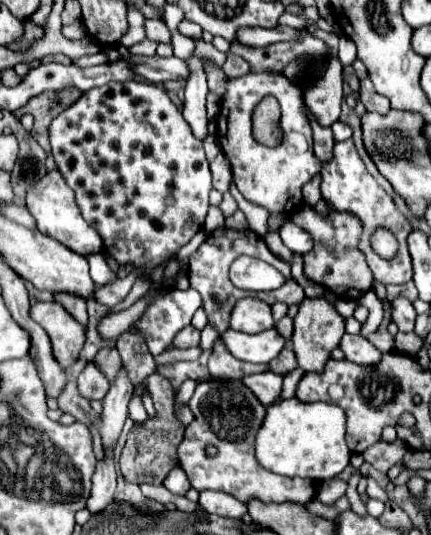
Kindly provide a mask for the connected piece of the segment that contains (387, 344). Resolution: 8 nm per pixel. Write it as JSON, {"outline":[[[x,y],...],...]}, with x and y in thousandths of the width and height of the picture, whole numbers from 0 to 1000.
{"outline":[[[868,619],[849,634],[858,634],[858,641],[872,641],[886,660],[914,652],[914,630],[900,619]]]}

